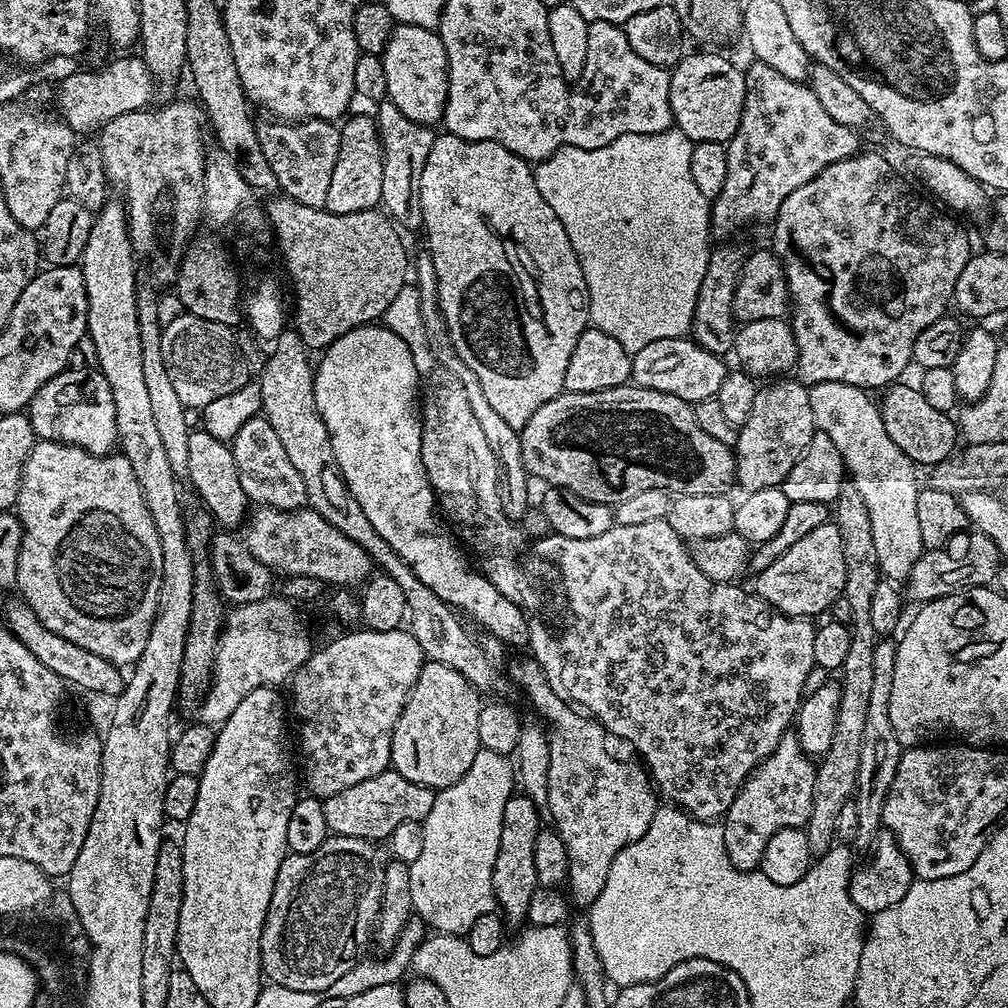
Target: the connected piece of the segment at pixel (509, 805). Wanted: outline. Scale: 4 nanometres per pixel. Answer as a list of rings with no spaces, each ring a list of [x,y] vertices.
[[[514,794],[506,802],[506,811],[502,814],[502,838],[498,842],[498,858],[494,858],[494,894],[499,911],[509,925],[523,925],[528,919],[530,898],[538,891],[536,867],[534,866],[534,838],[538,838],[542,821],[536,809],[537,801],[525,794]]]

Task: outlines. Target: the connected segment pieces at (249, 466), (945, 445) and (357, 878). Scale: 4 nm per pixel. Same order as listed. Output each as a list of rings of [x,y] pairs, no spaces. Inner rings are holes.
[[[257,414],[234,434],[230,441],[230,447],[234,454],[234,466],[238,466],[238,482],[242,482],[245,501],[262,508],[277,508],[283,512],[295,512],[296,509],[305,507],[308,503],[306,498],[306,486],[298,470],[290,463],[286,454],[286,446],[278,438],[274,426],[270,426],[268,417]]]
[[[896,382],[883,389],[879,397],[880,413],[882,414],[882,426],[886,426],[886,434],[890,434],[894,446],[902,450],[911,458],[917,466],[931,466],[942,462],[946,457],[957,451],[958,424],[949,413],[942,410],[934,410],[930,402],[920,393],[919,387],[912,388],[905,382]]]
[[[332,834],[329,835],[326,842],[322,842],[322,846],[318,846],[318,850],[314,850],[310,854],[293,852],[284,857],[282,866],[278,870],[278,878],[274,882],[274,894],[270,898],[270,906],[264,919],[264,929],[260,939],[260,971],[271,983],[286,986],[286,990],[310,990],[323,994],[327,988],[334,986],[334,982],[338,982],[338,978],[342,978],[342,974],[346,974],[355,964],[360,963],[362,957],[367,953],[364,951],[368,948],[368,940],[370,944],[373,939],[376,920],[379,918],[379,906],[382,902],[386,864],[384,860],[380,861],[376,848],[377,845],[371,840]]]

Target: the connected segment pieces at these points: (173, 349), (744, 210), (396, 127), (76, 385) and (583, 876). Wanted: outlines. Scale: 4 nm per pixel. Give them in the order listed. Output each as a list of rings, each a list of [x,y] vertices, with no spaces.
[[[179,315],[163,325],[160,345],[166,374],[170,374],[170,382],[178,398],[182,398],[185,409],[203,410],[207,404],[214,402],[214,398],[234,394],[234,390],[242,390],[242,386],[250,383],[248,360],[229,325],[197,316]]]
[[[752,62],[746,68],[744,81],[746,102],[742,106],[742,122],[738,122],[734,138],[726,145],[726,182],[710,204],[712,235],[716,238],[732,238],[739,228],[756,224],[759,220],[775,221],[782,202],[786,202],[786,198],[790,198],[798,186],[806,186],[806,182],[826,170],[826,166],[844,160],[847,156],[854,156],[862,148],[858,133],[834,122],[834,118],[822,110],[822,102],[814,98],[814,90],[807,83],[785,78],[783,74],[778,74],[778,70],[759,62]]]
[[[391,102],[381,103],[377,108],[380,109],[374,112],[374,119],[384,147],[380,204],[383,211],[401,229],[419,229],[424,222],[420,201],[422,170],[426,170],[426,158],[430,154],[430,146],[434,146],[437,133],[427,124],[419,124],[406,118],[406,114],[402,114],[402,110],[398,110],[398,106],[394,106]]]
[[[69,366],[58,373],[29,402],[26,415],[34,434],[42,440],[73,444],[95,456],[107,456],[117,447],[114,394],[110,382],[95,367]]]
[[[525,658],[525,660],[510,661],[508,672],[506,668],[506,676],[511,683],[513,680],[528,695],[529,702],[544,715],[545,722],[552,724],[546,728],[550,750],[549,794],[546,805],[549,814],[552,815],[551,823],[562,838],[562,842],[566,842],[567,887],[569,889],[572,887],[572,896],[578,903],[590,906],[598,898],[598,894],[602,894],[602,886],[606,886],[606,874],[610,874],[610,866],[614,858],[622,849],[630,846],[630,842],[638,842],[638,838],[646,834],[658,807],[658,793],[652,777],[639,763],[623,764],[620,760],[608,760],[604,764],[604,740],[606,741],[604,728],[595,718],[556,694],[546,682],[536,660]]]

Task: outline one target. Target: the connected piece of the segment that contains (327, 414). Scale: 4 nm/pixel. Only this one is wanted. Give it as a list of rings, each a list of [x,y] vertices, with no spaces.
[[[373,322],[363,328],[350,330],[350,334],[342,334],[342,338],[323,349],[321,356],[324,357],[320,364],[318,360],[315,365],[312,378],[314,402],[318,402],[318,414],[322,414],[326,430],[330,430],[334,458],[338,458],[342,478],[350,494],[358,498],[358,506],[362,506],[366,518],[370,518],[374,530],[378,530],[378,534],[390,542],[394,554],[398,554],[398,558],[402,558],[402,562],[406,562],[406,566],[410,566],[410,570],[414,570],[414,574],[418,574],[418,578],[430,586],[430,590],[434,590],[442,602],[469,621],[479,619],[481,626],[502,643],[523,649],[528,643],[528,619],[524,617],[524,612],[510,602],[510,598],[503,596],[487,576],[477,569],[476,573],[468,565],[457,537],[448,533],[449,525],[438,511],[436,492],[426,474],[426,466],[422,466],[422,375],[415,369],[409,346],[398,334]]]

